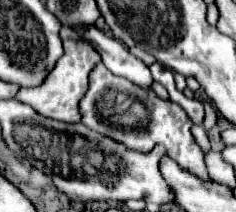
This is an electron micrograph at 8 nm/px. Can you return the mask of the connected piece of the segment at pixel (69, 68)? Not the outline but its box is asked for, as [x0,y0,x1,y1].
[16,40,100,124]

